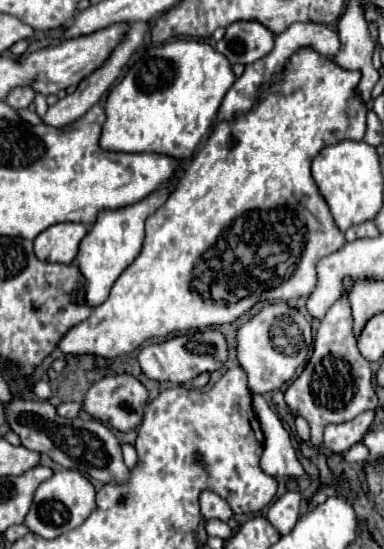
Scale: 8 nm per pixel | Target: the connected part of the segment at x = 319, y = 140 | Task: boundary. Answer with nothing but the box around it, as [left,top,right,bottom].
[59,50,367,358]

